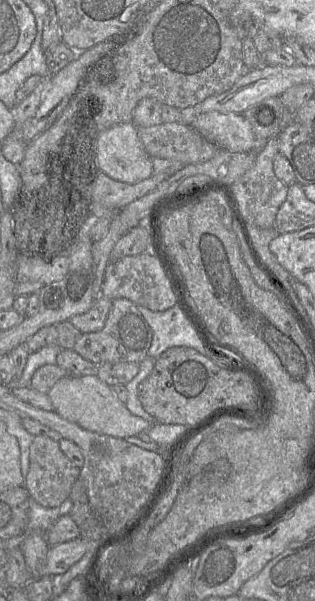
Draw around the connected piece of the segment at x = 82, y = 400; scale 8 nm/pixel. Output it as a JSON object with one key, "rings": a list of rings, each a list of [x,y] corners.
{"rings":[[[96,374],[63,377],[47,394],[57,414],[89,431],[124,439],[137,436],[140,432],[147,432],[152,426],[152,423],[133,415],[111,387]]]}

